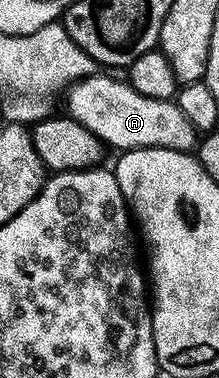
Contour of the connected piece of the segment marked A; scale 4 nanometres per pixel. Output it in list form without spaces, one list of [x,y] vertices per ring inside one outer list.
[[[95,74],[77,80],[67,89],[67,115],[76,120],[86,130],[90,130],[109,149],[129,152],[135,148],[165,148],[191,153],[198,144],[195,126],[182,114],[175,99],[146,98],[138,94],[127,79],[115,80],[115,75]]]

